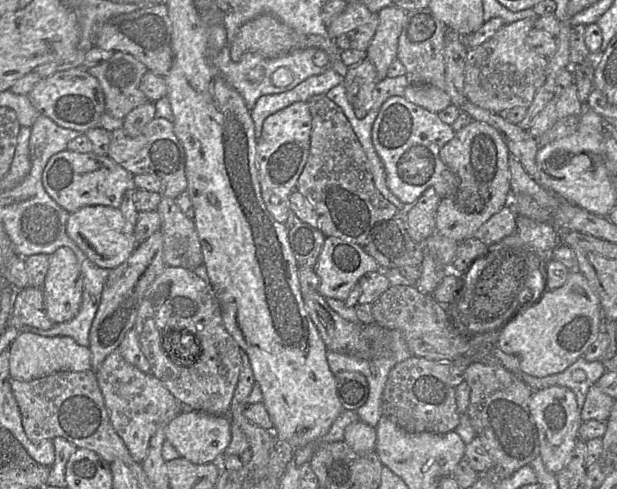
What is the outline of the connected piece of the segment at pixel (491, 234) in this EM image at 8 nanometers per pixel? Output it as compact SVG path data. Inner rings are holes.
M511 204L490 217L475 233L475 237L491 245L511 235L516 229L516 212Z

